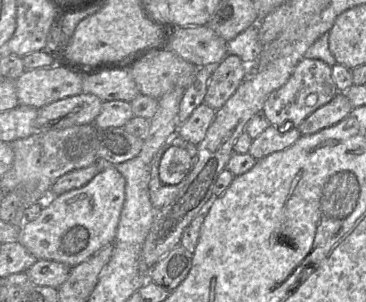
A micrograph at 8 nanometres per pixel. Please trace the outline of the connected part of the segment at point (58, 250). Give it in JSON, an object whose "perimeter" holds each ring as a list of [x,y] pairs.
{"perimeter":[[[102,165],[86,185],[49,198],[36,219],[25,224],[18,242],[38,260],[53,260],[74,267],[103,247],[113,244],[125,201],[125,178],[113,165]]]}

